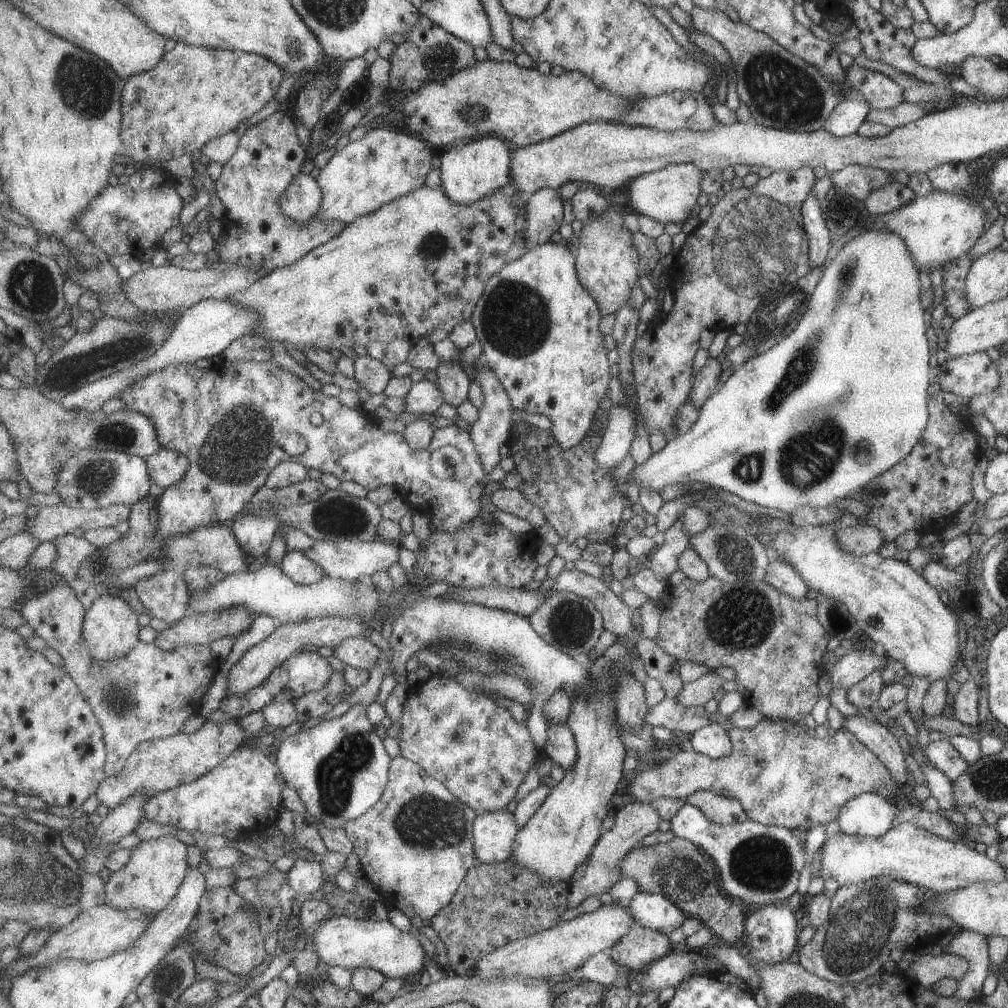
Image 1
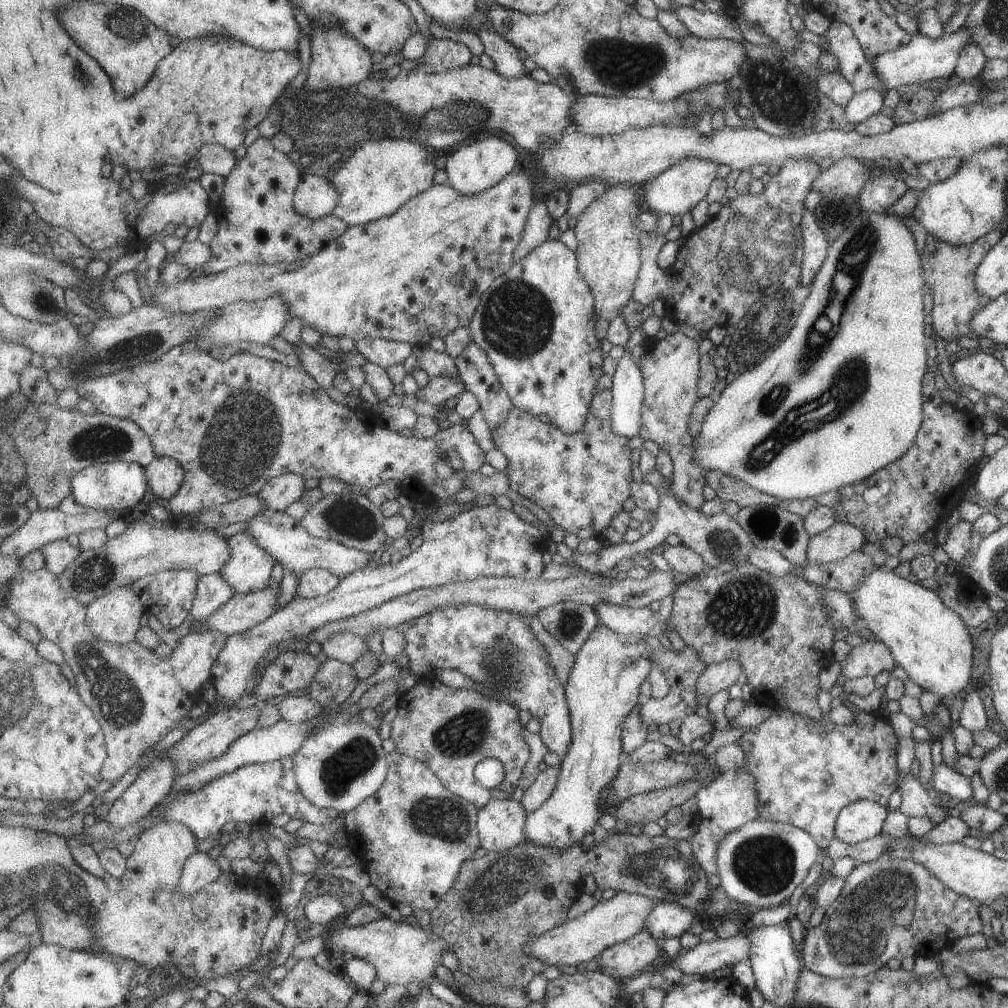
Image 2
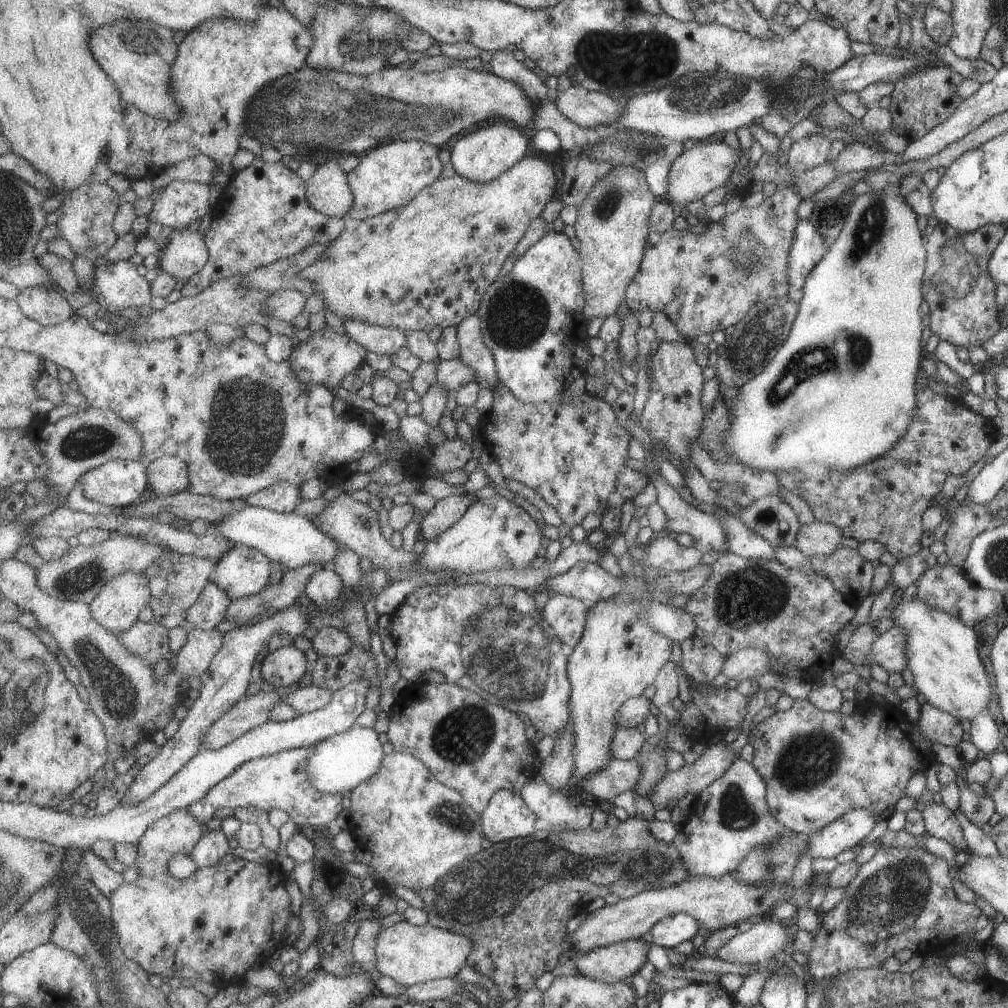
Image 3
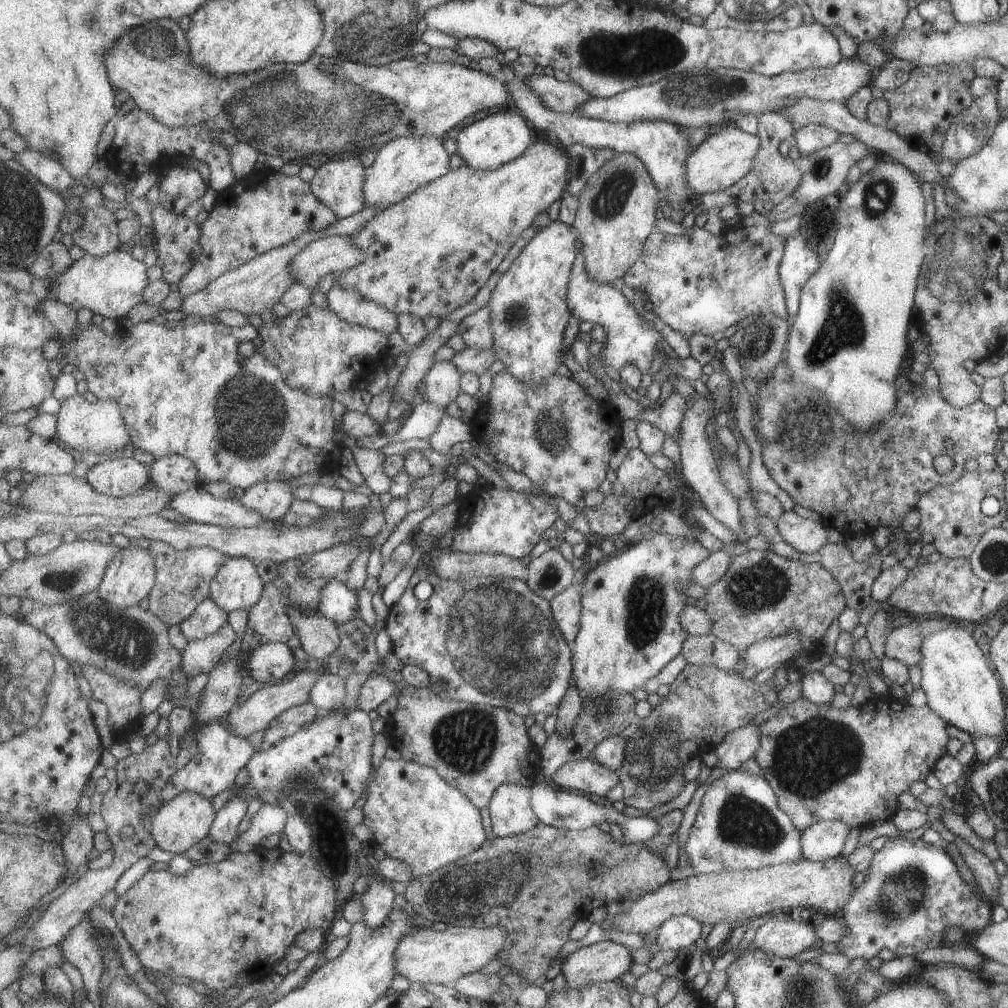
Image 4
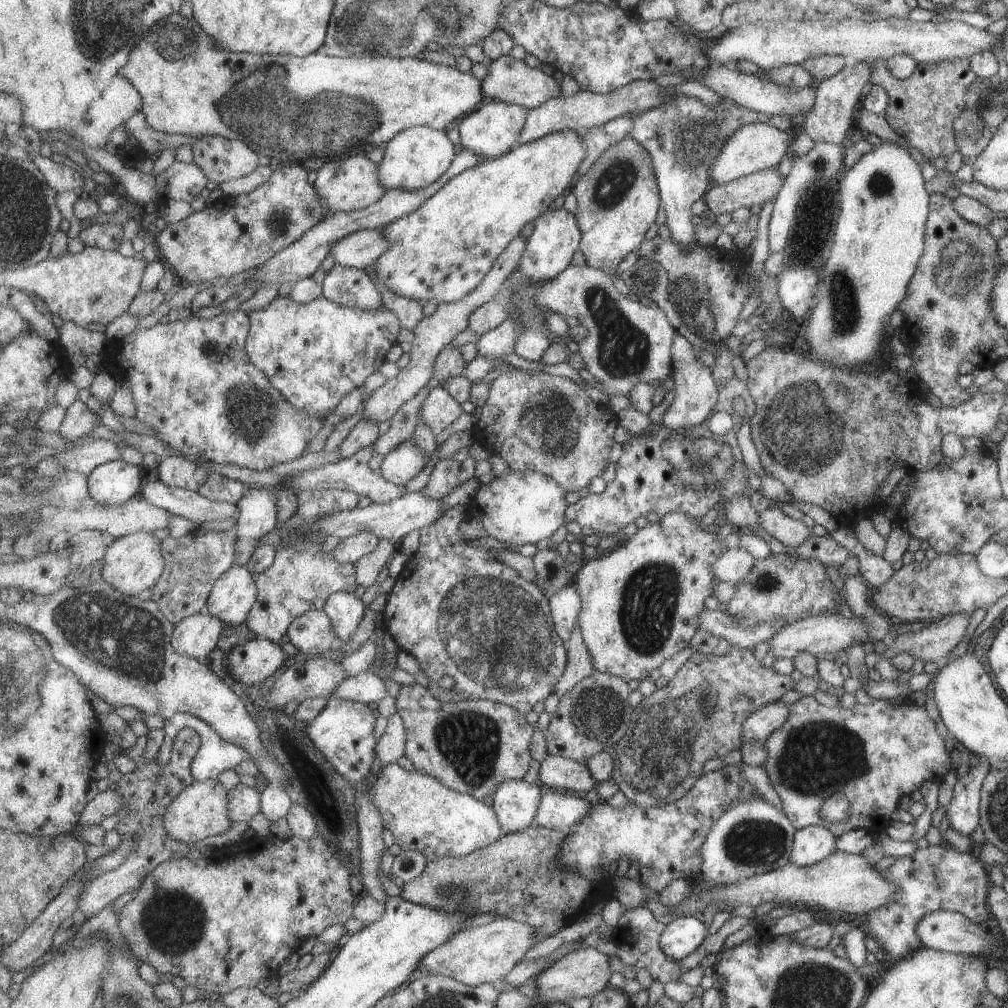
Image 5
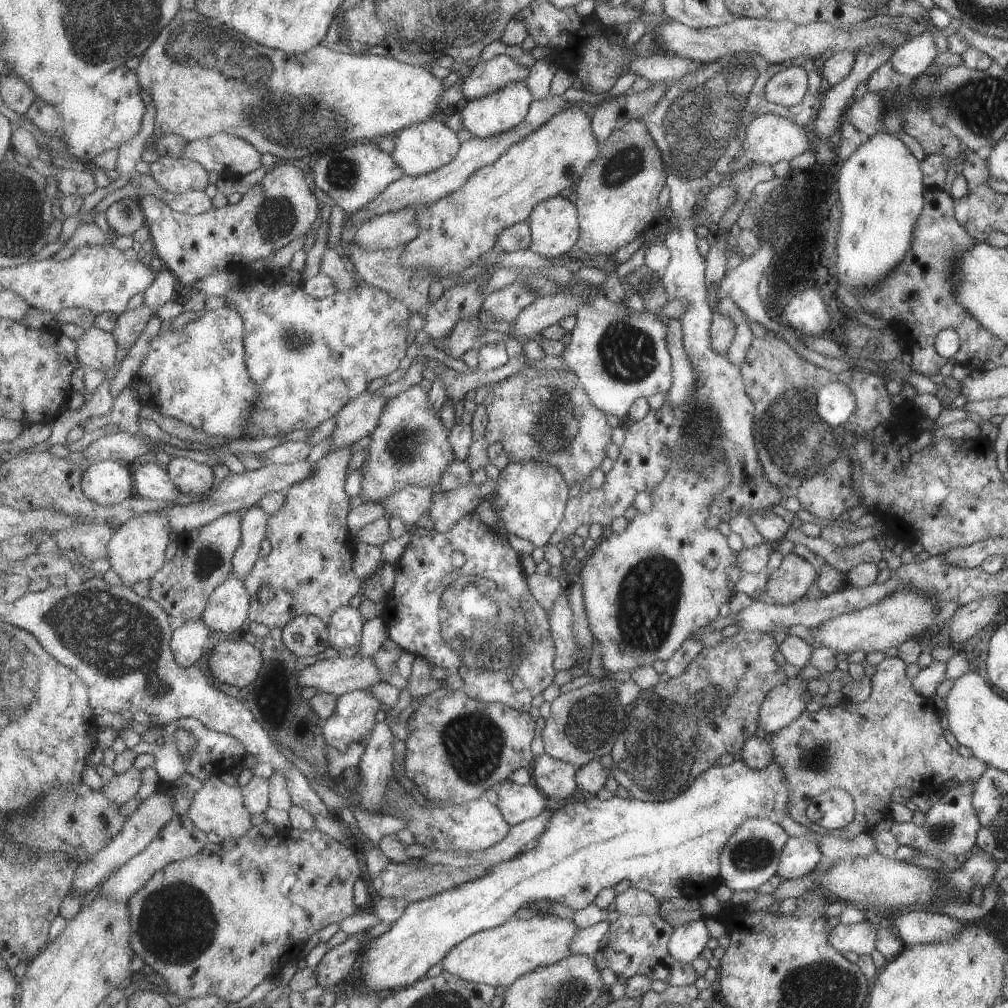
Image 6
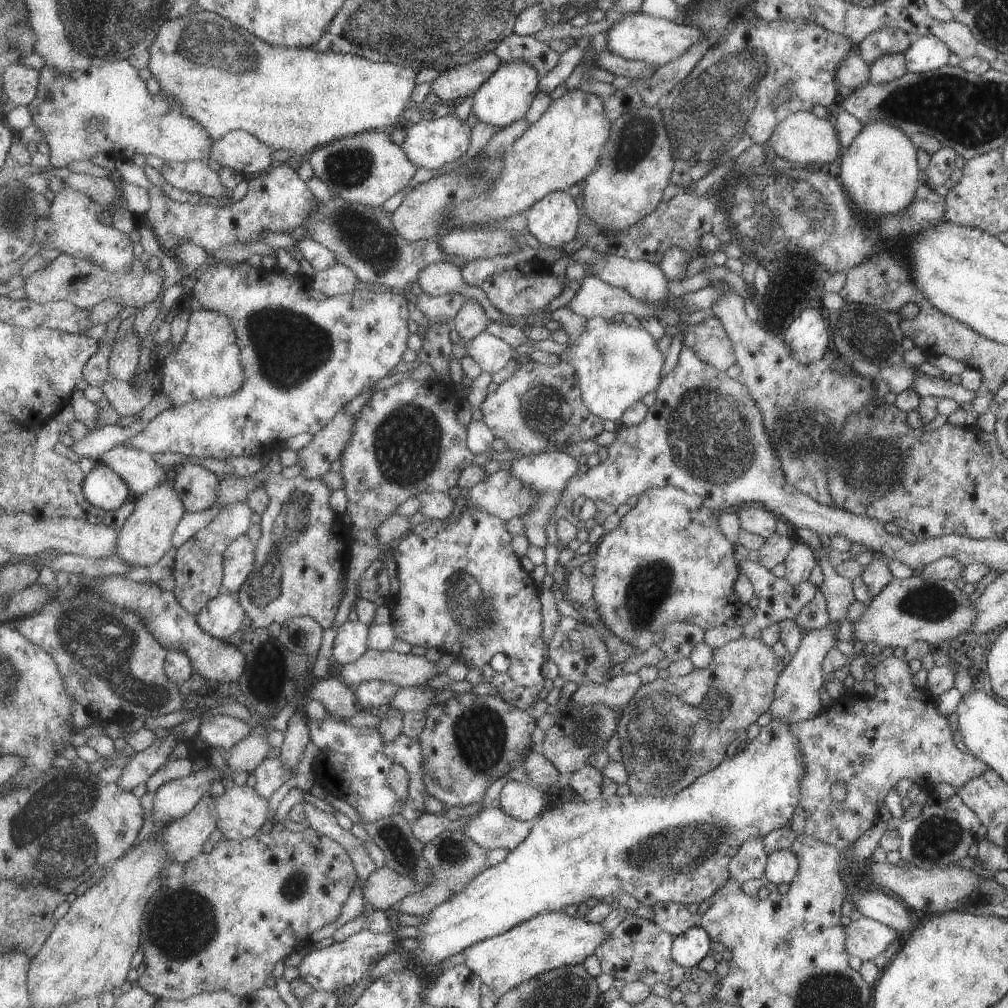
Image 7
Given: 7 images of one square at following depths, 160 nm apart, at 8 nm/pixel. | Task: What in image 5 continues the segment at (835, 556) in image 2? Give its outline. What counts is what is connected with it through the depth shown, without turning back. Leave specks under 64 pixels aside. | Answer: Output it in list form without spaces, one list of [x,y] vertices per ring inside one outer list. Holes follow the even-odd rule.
[[[781,505],[768,507],[760,512],[758,522],[764,532],[786,548],[799,546],[802,540],[811,534],[811,530],[808,530],[803,522],[785,516]]]

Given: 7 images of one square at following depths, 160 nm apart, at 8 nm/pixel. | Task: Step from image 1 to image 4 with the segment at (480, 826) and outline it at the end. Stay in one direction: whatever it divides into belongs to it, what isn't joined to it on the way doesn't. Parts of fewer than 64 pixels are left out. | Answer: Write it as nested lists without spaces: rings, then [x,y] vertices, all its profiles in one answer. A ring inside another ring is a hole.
[[[507,783],[496,790],[488,806],[494,836],[512,837],[541,822],[532,805],[531,789]]]

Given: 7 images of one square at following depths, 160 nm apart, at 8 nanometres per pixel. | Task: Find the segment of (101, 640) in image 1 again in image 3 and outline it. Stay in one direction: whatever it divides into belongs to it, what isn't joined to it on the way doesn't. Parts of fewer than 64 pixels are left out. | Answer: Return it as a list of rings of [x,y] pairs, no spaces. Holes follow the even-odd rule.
[[[135,571],[121,573],[112,578],[90,604],[92,606],[90,608],[92,610],[92,617],[107,630],[119,635],[136,624],[139,612],[143,610],[145,604],[150,602],[151,597],[152,588],[146,573]]]

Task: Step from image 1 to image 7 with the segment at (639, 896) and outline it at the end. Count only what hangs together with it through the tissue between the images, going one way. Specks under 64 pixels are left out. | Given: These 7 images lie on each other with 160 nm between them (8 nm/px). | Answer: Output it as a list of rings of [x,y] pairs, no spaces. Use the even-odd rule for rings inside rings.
[[[693,926],[674,937],[670,944],[671,959],[681,967],[693,967],[709,952],[707,931],[701,926]]]

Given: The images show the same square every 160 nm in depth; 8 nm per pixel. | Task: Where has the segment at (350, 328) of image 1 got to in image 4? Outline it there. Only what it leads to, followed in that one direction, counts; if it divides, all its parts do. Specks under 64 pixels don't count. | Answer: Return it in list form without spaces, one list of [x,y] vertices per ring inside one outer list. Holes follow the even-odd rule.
[[[536,137],[520,157],[499,168],[483,170],[465,164],[416,190],[403,202],[387,206],[353,237],[354,243],[366,252],[365,262],[336,276],[335,281],[341,281],[345,288],[357,289],[365,299],[386,306],[397,316],[413,313],[423,320],[429,316],[448,317],[471,302],[488,284],[521,233],[533,226],[537,216],[567,194],[570,154],[563,147]]]

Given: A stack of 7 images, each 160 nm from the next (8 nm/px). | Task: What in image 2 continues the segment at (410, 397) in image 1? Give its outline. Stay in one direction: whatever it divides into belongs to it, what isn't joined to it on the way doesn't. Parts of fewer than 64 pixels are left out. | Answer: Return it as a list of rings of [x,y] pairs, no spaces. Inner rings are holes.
[[[441,375],[430,378],[430,382],[416,393],[419,399],[436,408],[437,404],[443,405],[449,398],[459,397],[466,389],[462,377]]]

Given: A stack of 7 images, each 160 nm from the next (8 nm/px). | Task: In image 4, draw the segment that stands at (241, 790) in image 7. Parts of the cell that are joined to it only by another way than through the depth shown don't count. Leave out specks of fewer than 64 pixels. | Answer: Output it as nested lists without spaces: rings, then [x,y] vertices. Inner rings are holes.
[[[183,791],[167,801],[152,818],[152,833],[159,848],[179,855],[209,835],[218,815],[211,800],[203,793]]]

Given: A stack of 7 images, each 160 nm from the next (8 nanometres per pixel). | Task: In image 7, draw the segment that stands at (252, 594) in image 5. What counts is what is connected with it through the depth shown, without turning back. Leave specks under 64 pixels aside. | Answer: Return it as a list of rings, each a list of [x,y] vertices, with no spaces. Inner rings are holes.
[[[224,590],[223,594],[213,598],[213,601],[209,602],[208,606],[198,615],[198,623],[210,636],[221,641],[229,641],[233,634],[243,630],[243,620],[245,620],[245,617],[244,607],[241,606],[237,594]]]

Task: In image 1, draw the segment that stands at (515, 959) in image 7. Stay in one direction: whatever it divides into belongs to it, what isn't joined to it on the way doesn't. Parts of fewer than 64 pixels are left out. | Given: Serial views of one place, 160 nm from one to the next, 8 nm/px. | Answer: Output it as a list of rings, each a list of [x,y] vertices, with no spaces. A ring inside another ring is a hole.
[[[332,915],[319,924],[311,940],[311,948],[318,952],[321,960],[331,967],[349,970],[372,968],[383,972],[387,978],[405,980],[425,968],[425,948],[413,934],[399,930],[386,921],[359,920],[355,916]]]

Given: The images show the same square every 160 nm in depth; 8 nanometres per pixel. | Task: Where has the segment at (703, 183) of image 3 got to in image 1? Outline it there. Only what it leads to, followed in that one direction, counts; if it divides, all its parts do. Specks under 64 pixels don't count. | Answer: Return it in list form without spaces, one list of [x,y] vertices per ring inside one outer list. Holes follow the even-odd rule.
[[[668,164],[659,170],[643,173],[629,182],[628,202],[633,212],[649,216],[661,224],[667,222],[682,224],[699,196],[699,182],[701,182],[701,172],[694,164]]]

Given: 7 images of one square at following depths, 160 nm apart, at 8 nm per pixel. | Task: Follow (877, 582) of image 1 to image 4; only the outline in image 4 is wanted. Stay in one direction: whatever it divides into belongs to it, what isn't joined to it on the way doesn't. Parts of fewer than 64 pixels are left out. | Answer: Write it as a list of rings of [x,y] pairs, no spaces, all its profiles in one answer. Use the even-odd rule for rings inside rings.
[[[948,628],[926,636],[920,646],[919,692],[924,694],[924,702],[931,710],[951,726],[969,733],[973,740],[989,737],[1003,744],[1007,740],[1003,738],[1005,706],[999,682],[981,651],[965,630]]]

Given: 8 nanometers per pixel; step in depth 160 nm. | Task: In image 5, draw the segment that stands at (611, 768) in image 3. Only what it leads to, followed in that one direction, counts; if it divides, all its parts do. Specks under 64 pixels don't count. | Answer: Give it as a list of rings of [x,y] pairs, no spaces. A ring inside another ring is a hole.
[[[548,754],[539,765],[538,782],[547,788],[574,790],[583,795],[599,784],[585,763],[561,755]]]

